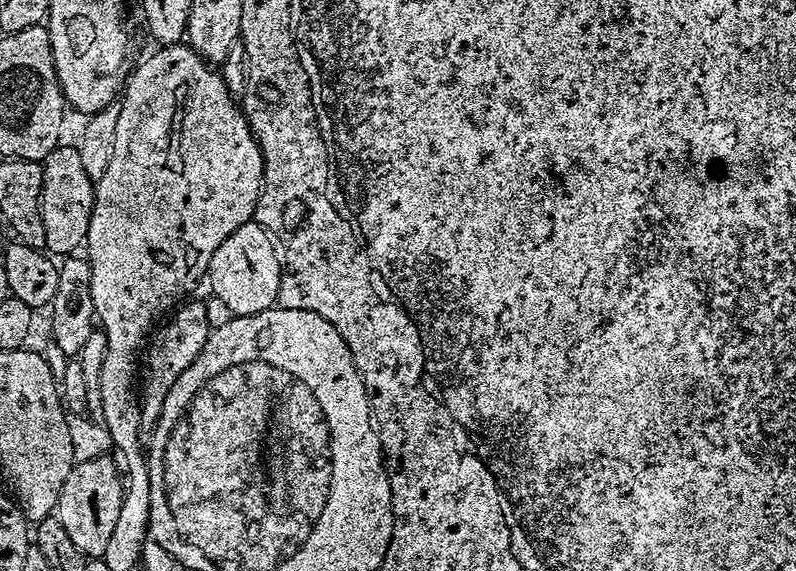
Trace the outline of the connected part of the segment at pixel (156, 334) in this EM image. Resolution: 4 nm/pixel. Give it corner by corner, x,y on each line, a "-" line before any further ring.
200,298
198,300
191,300
189,299
187,302
181,303
151,333
150,339
147,341
146,367
143,369
142,383
138,388
138,395
140,397
140,422
138,431
141,437
151,437
152,431
160,423
162,406
166,402
166,396
170,394
174,382
178,382
178,378
182,378
182,374
186,369
192,367
194,358
198,358
202,346
206,346
206,342
208,341
210,329
206,322
206,306
204,305
204,300

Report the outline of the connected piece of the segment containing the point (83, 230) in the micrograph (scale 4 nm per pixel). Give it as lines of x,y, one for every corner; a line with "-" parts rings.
67,142
61,143
43,160
42,178
42,226
46,226
47,251
63,258
75,253
85,243
90,230
92,207
96,201
96,185
82,166
79,147
72,148

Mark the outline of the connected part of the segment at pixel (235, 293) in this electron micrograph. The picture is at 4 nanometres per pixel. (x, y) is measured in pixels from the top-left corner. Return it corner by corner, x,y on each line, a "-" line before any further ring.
249,222
238,226
238,230
214,250
206,280
212,283
211,295
222,298
222,302
230,306
233,316
253,316
277,303
281,271
282,260
272,237
259,224

